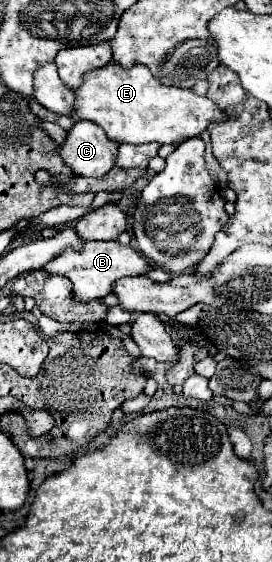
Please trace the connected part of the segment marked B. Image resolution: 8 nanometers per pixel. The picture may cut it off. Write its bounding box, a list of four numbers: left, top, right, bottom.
[43,240,151,302]

